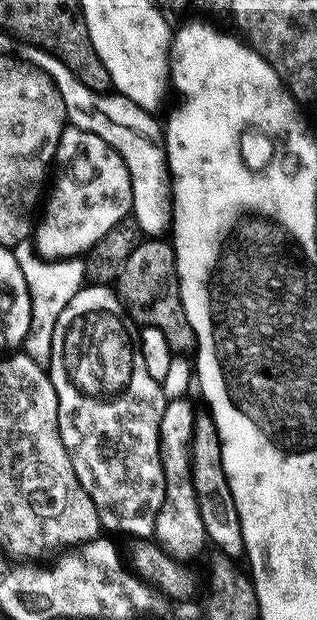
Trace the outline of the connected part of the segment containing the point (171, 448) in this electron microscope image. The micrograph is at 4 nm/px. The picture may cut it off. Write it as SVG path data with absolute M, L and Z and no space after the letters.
M187 398L169 400L159 424L160 462L163 465L164 497L153 524L155 540L174 560L190 561L206 545L207 536L200 517L193 473L190 446L194 431L195 410Z

